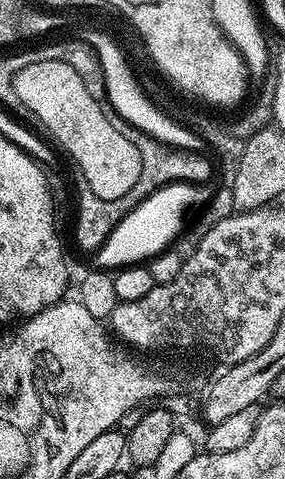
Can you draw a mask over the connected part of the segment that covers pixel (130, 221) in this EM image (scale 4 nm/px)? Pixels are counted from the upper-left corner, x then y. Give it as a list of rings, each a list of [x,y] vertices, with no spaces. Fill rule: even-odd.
[[[169,183],[161,187],[137,205],[108,235],[95,253],[96,266],[111,271],[134,266],[156,257],[172,246],[184,232],[183,219],[189,211],[207,204],[212,194],[210,186],[200,184]]]

